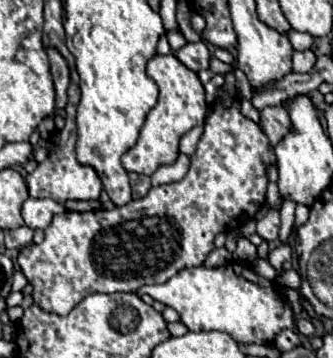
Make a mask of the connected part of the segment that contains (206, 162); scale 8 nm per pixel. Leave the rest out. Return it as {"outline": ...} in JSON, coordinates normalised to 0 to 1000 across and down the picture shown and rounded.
{"outline":[[[700,198],[676,204],[676,237],[652,254],[646,282],[652,288],[634,299],[616,332],[616,366],[598,388],[592,422],[574,433],[574,472],[544,506],[465,522],[441,550],[333,589],[195,589],[159,606],[153,628],[135,640],[135,668],[123,684],[93,679],[63,696],[51,729],[99,796],[99,835],[123,863],[201,880],[249,830],[273,818],[399,818],[429,796],[495,791],[556,746],[604,746],[622,712],[646,696],[640,668],[652,651],[694,645],[718,628],[736,628],[736,612],[754,617],[766,606],[766,595],[796,573],[796,528],[808,511],[796,461],[826,455],[820,416],[808,411],[808,388],[784,355],[724,321],[724,282]]]}

